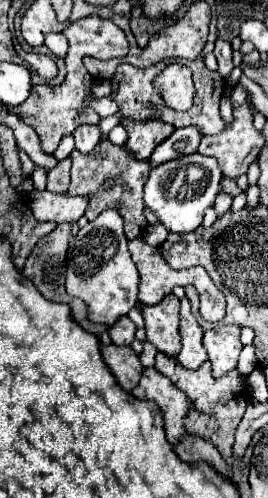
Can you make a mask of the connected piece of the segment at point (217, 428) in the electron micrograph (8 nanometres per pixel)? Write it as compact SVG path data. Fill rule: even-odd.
M162 352L156 354L154 368L158 372L162 372L164 376L168 376L174 382L174 386L178 386L182 392L186 392L186 396L192 400L194 408L188 414L186 430L194 436L202 436L204 440L212 442L218 448L218 452L222 454L222 458L228 460L230 452L232 452L232 444L234 444L234 430L240 424L246 404L250 400L246 378L240 376L238 370L232 370L222 378L214 378L210 362L204 362L198 370L188 370L178 362L176 356L166 356Z

